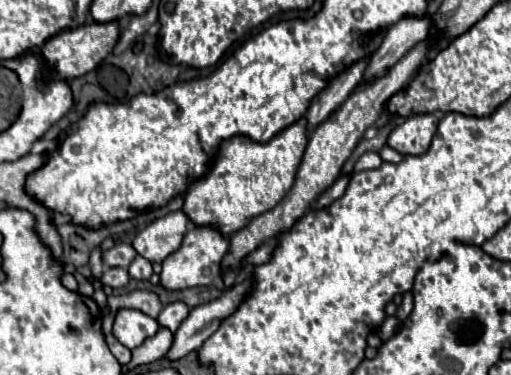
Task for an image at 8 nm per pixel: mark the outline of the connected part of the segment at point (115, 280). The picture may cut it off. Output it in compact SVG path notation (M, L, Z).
M105 267L101 283L107 285L107 287L113 287L113 289L125 287L129 283L129 273L127 273L127 269L121 269L121 267L115 267L115 269Z

